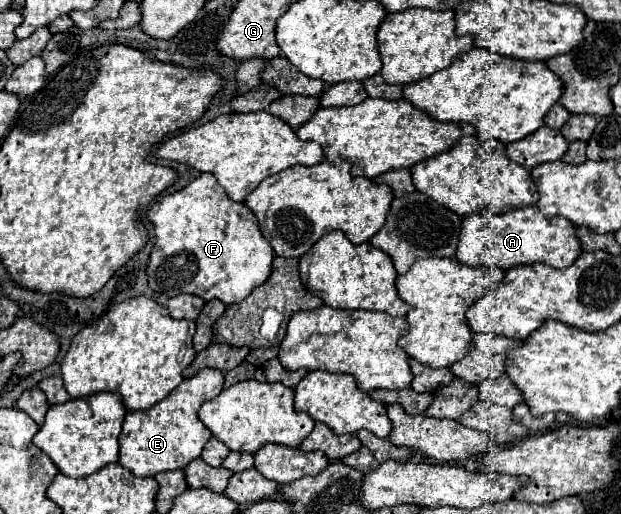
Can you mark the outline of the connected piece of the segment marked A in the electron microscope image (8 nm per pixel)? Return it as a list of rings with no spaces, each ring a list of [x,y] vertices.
[[[520,206],[502,214],[492,214],[488,208],[482,208],[462,218],[462,234],[454,258],[468,266],[502,270],[532,262],[544,262],[552,268],[568,268],[580,252],[582,250],[574,236],[574,224],[564,218],[548,220],[536,206]]]

